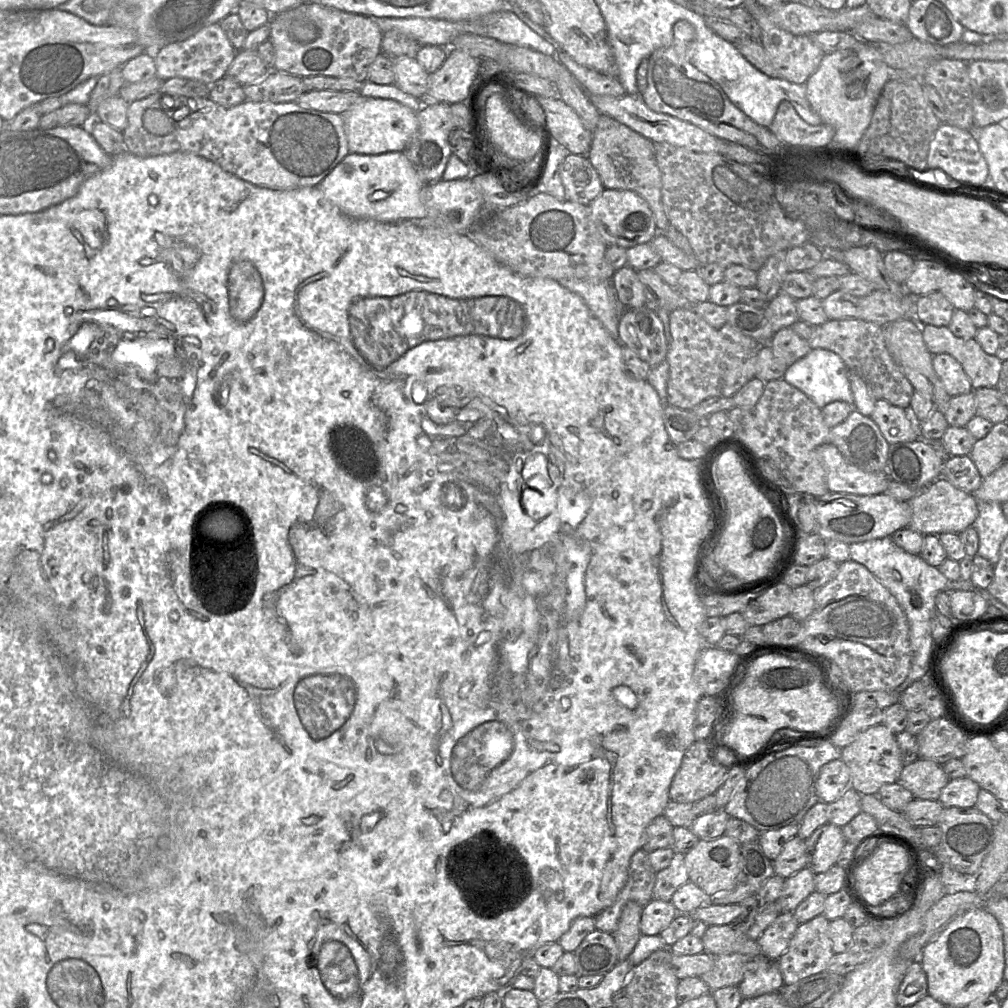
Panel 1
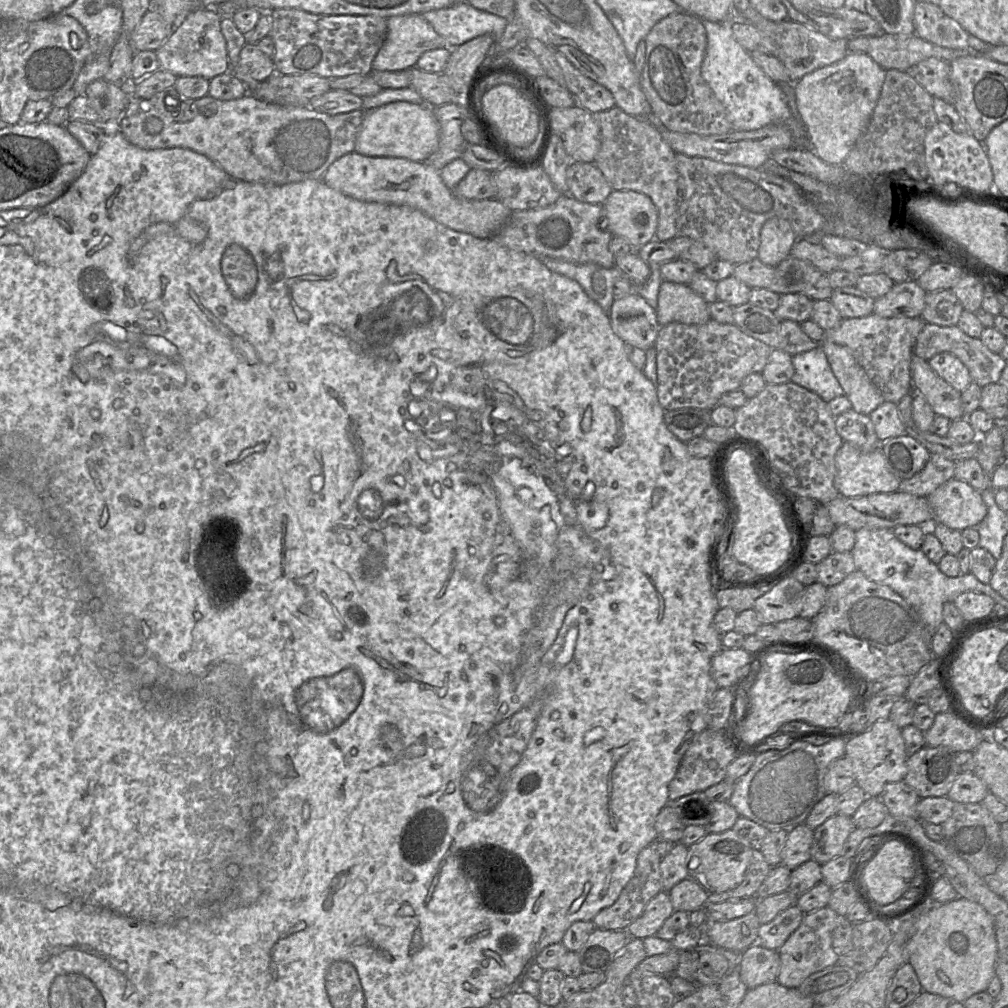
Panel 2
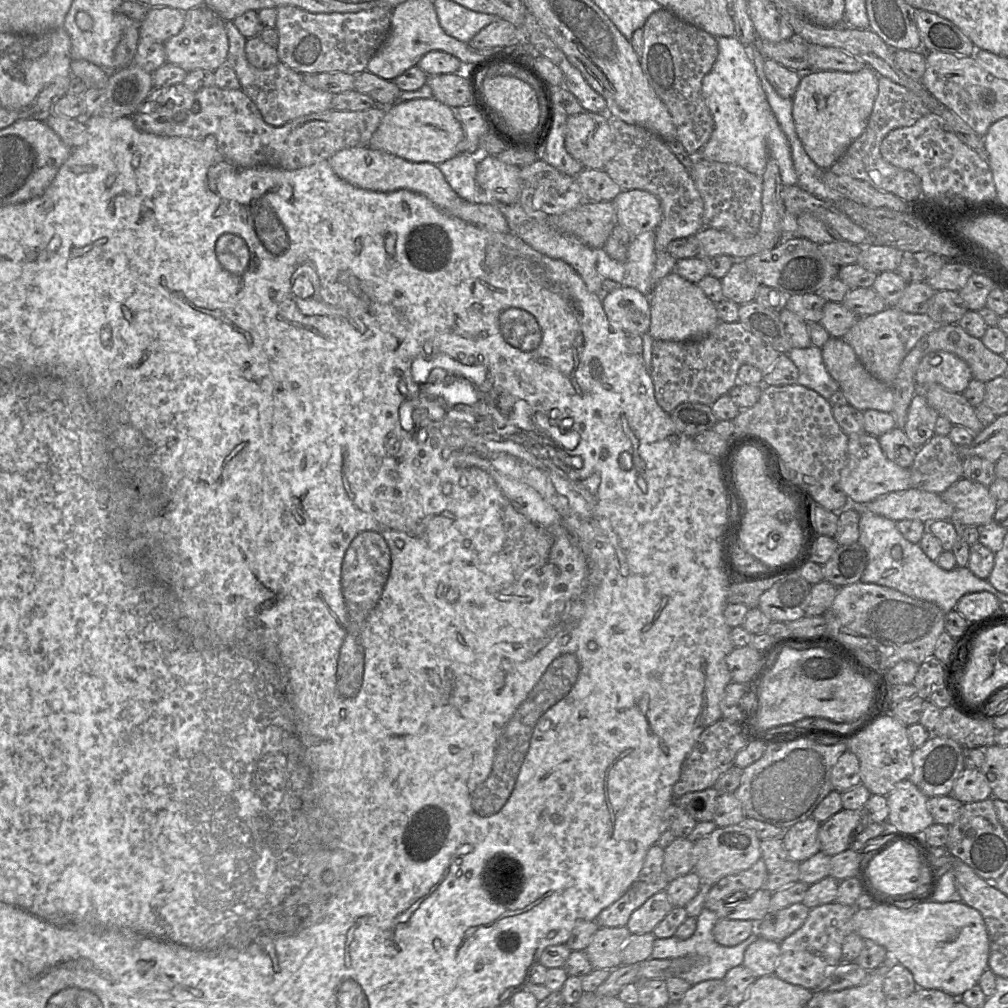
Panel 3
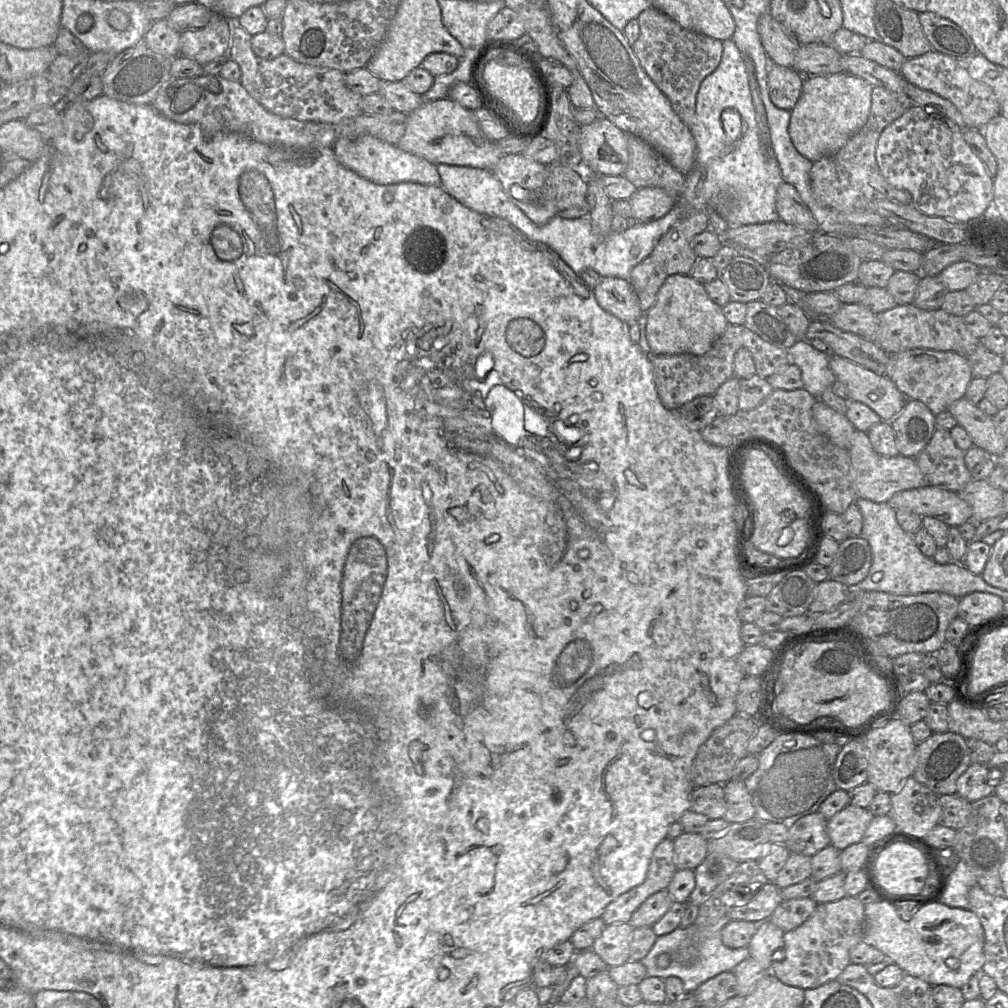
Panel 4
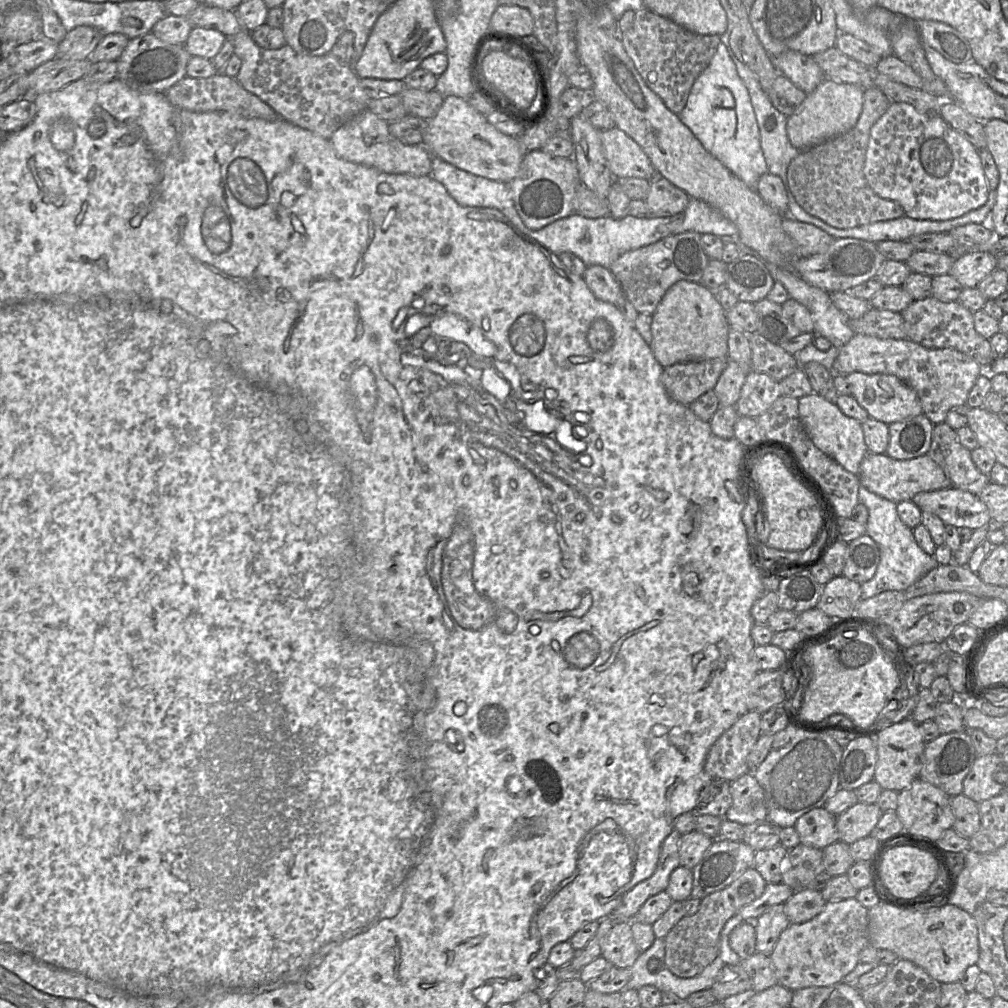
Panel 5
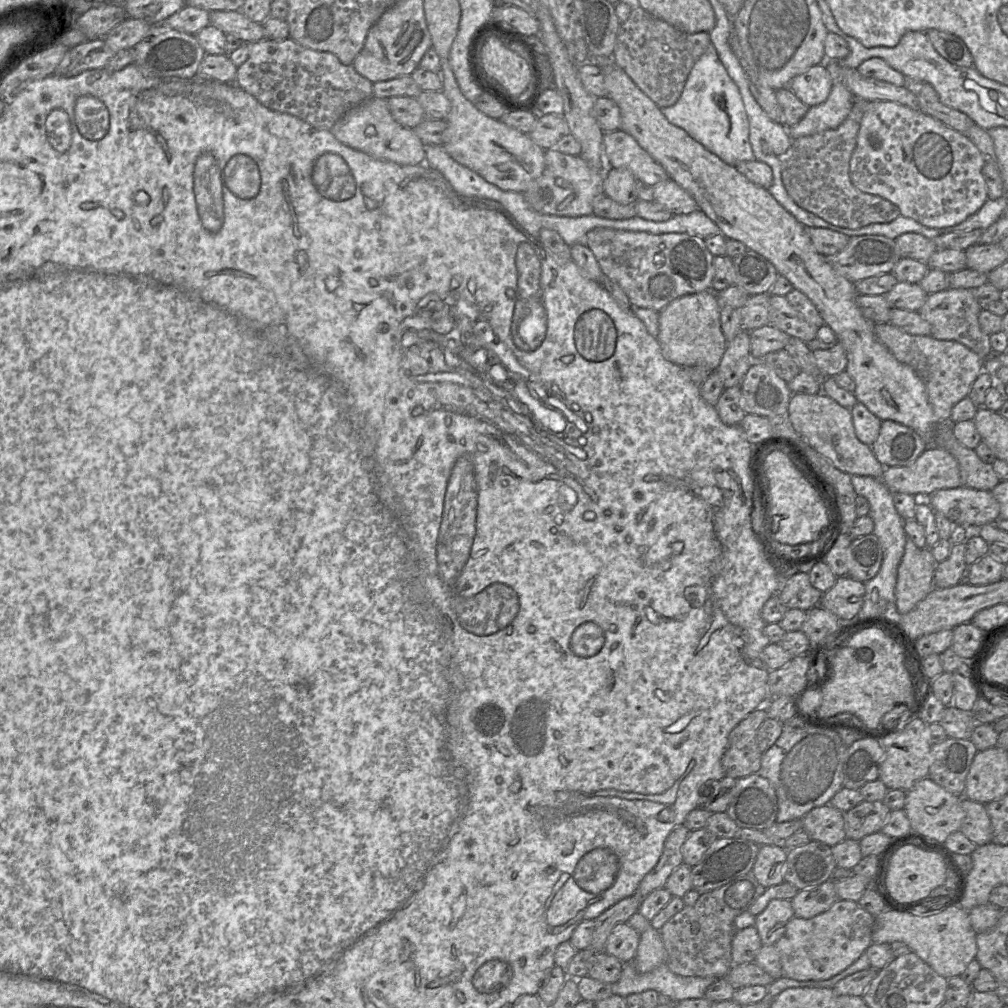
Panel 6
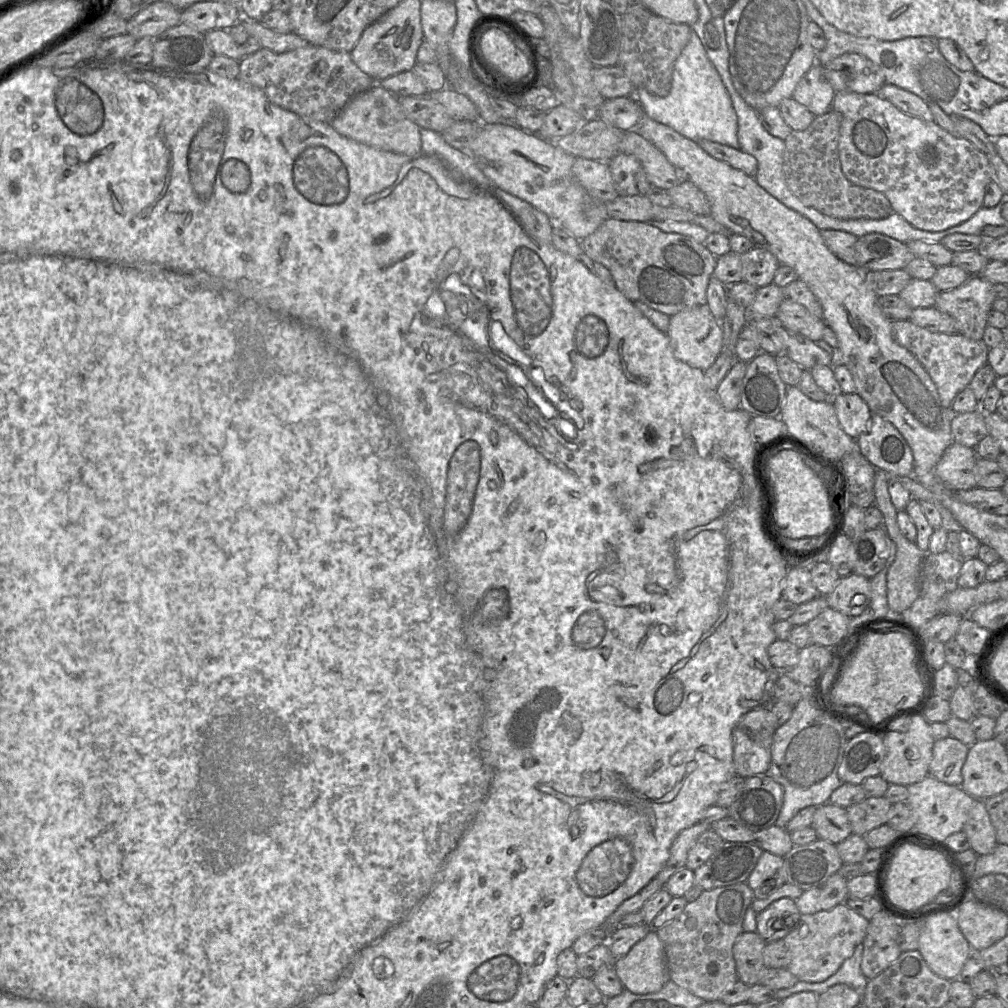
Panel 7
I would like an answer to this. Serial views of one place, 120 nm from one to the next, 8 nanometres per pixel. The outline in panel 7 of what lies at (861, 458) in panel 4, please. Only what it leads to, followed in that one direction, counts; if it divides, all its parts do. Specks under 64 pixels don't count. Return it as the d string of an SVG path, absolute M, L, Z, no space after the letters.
M953 442L944 452L936 466L936 474L953 491L977 487L975 449Z

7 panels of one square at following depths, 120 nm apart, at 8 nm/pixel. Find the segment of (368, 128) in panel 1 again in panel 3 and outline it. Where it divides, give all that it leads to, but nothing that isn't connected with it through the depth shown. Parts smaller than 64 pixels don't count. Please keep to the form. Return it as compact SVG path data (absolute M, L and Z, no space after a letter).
M435 98L397 101L386 107L380 125L372 135L369 147L396 155L411 162L440 164L458 155L457 146L464 137L453 108Z

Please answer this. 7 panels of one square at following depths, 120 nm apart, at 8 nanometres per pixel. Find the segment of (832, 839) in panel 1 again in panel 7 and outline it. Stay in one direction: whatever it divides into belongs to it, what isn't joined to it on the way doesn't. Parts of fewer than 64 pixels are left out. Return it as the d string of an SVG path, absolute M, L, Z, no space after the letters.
M867 797L847 808L852 833L864 836L871 830L887 824L891 806L885 797Z

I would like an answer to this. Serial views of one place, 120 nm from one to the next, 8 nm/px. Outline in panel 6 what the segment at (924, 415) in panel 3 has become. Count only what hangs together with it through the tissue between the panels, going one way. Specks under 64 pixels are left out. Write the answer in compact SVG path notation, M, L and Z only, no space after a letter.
M884 420L871 449L885 467L911 465L927 448L927 441L911 428Z

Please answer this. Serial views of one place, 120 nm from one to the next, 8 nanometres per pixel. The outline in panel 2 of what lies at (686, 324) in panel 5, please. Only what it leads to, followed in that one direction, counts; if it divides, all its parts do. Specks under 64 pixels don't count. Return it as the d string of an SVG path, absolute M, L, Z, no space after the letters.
M662 281L655 309L661 326L671 322L704 324L711 319L709 304L687 284Z

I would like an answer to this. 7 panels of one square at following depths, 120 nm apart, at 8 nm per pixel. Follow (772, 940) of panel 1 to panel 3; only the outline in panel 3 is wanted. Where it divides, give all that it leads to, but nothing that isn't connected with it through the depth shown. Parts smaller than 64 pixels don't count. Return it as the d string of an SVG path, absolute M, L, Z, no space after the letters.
M795 903L767 916L756 925L756 933L759 937L783 941L798 930L806 921L810 909L803 903Z

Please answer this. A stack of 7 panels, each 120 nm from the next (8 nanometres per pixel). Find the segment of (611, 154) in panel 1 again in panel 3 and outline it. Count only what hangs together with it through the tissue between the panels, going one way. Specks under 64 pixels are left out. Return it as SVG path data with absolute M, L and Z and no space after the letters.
M608 115L607 119L615 139L615 155L604 171L623 190L644 190L654 194L661 202L662 219L655 240L656 262L651 275L652 286L672 272L677 260L668 252L668 245L677 239L695 236L703 229L704 202L689 172L688 162L671 145L650 130L628 124Z

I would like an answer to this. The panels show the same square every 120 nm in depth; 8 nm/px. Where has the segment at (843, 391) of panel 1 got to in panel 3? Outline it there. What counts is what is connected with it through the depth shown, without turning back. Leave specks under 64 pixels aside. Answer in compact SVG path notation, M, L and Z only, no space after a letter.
M819 347L791 348L788 357L798 369L798 384L829 400L839 390L838 383L828 373Z

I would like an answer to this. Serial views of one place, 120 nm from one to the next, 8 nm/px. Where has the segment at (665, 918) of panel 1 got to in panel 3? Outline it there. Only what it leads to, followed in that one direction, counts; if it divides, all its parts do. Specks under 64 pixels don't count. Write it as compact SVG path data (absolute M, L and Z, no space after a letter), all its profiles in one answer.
M660 891L631 914L626 927L631 934L651 933L672 908L666 891Z

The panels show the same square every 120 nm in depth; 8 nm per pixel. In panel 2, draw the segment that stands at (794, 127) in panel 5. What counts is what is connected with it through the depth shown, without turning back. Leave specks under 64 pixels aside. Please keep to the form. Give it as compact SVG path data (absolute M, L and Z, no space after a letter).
M849 52L842 60L808 73L794 83L797 108L808 131L811 149L823 161L842 164L865 132L886 71L868 54Z

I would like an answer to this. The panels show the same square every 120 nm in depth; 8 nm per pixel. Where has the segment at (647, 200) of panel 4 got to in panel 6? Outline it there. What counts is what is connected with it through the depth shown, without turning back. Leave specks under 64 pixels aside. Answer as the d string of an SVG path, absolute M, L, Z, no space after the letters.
M671 179L657 184L653 190L654 202L662 205L673 215L689 214L699 209L695 199Z

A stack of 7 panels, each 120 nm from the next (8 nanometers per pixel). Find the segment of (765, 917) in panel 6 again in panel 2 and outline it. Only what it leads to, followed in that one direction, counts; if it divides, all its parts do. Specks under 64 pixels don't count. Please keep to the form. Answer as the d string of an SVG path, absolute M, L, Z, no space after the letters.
M755 943L742 952L738 969L748 989L774 982L780 970L778 950Z

